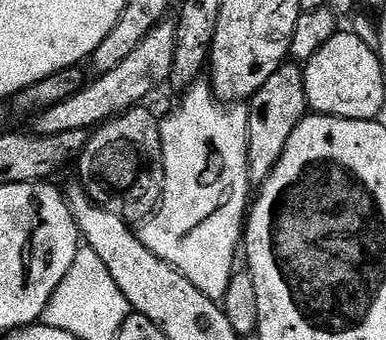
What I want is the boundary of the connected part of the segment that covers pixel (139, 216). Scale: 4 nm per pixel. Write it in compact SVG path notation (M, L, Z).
M136 107L126 109L120 117L103 122L88 136L87 146L77 158L78 184L87 192L87 197L93 204L105 211L113 211L113 215L128 223L142 223L158 209L159 200L163 198L163 140L160 124L160 118L155 118L147 107Z

